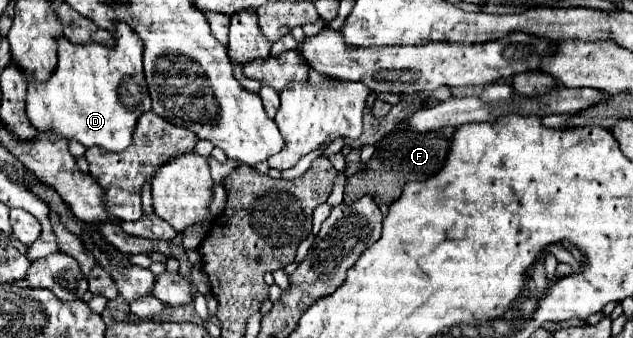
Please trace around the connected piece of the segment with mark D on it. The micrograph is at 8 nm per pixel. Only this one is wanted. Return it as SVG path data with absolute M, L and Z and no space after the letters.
M116 25L116 47L106 45L74 45L58 39L58 67L46 83L28 83L26 115L36 131L58 139L78 141L86 149L100 147L110 153L124 151L134 135L138 119L152 111L150 93L146 91L142 69L142 43L126 25Z

